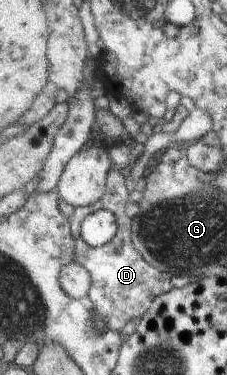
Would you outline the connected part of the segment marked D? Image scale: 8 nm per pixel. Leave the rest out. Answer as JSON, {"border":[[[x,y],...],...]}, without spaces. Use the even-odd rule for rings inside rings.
{"border":[[[115,168],[108,180],[106,197],[103,197],[103,200],[96,205],[77,208],[70,218],[72,233],[76,240],[75,261],[82,264],[92,274],[94,283],[90,290],[89,299],[93,302],[93,310],[97,311],[101,315],[101,319],[105,321],[108,332],[113,330],[121,332],[131,319],[142,319],[148,314],[157,297],[174,289],[173,281],[171,281],[174,276],[149,264],[136,249],[134,232],[132,231],[134,219],[127,215],[131,193],[127,189],[125,175],[121,173],[120,168]],[[100,210],[110,210],[116,213],[120,226],[119,234],[108,245],[92,247],[83,238],[82,226],[87,217]]]}

